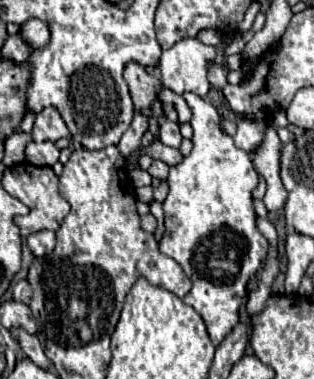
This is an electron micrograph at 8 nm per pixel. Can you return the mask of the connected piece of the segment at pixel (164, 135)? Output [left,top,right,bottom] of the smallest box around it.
[160,120,182,148]

